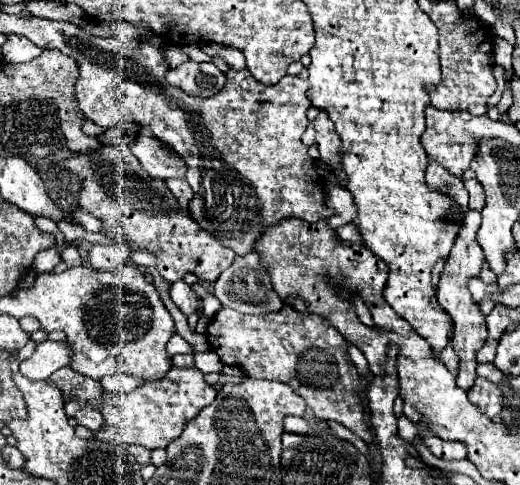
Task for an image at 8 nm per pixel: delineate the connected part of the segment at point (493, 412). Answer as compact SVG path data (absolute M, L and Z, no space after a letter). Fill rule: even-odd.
M478 377L476 385L468 391L468 399L480 407L480 411L484 411L490 419L496 419L502 411L502 391L498 385Z

